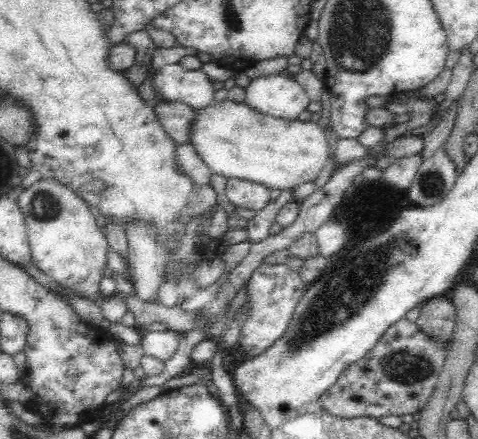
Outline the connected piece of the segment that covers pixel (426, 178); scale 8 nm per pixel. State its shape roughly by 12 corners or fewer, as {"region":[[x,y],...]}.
{"region":[[442,145],[420,164],[407,188],[418,206],[452,189],[454,160]]}

